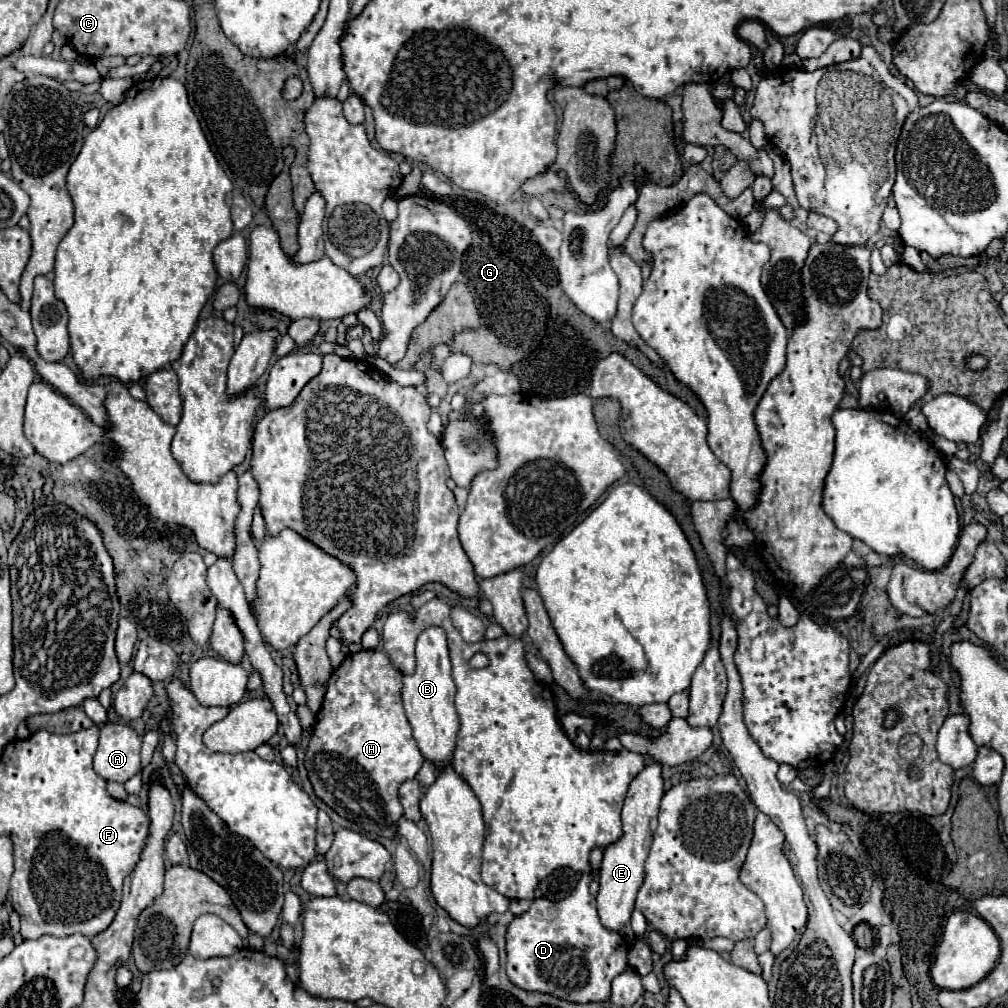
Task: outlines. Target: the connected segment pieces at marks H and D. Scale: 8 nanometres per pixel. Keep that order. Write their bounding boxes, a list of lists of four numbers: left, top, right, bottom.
[[305,650,425,838],[507,876,629,1002]]

